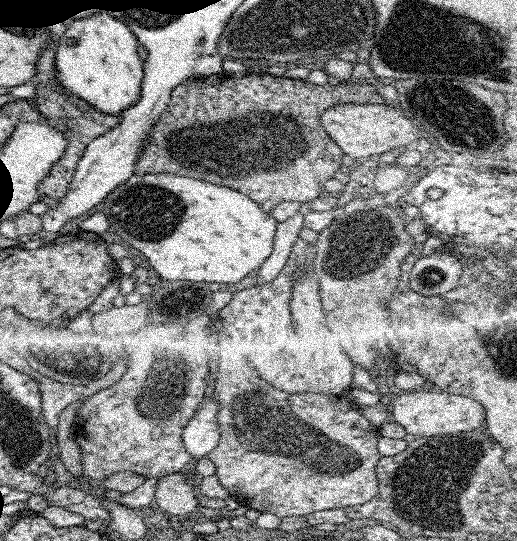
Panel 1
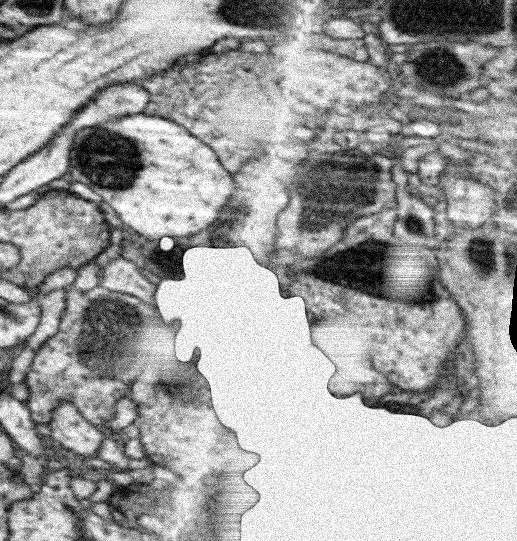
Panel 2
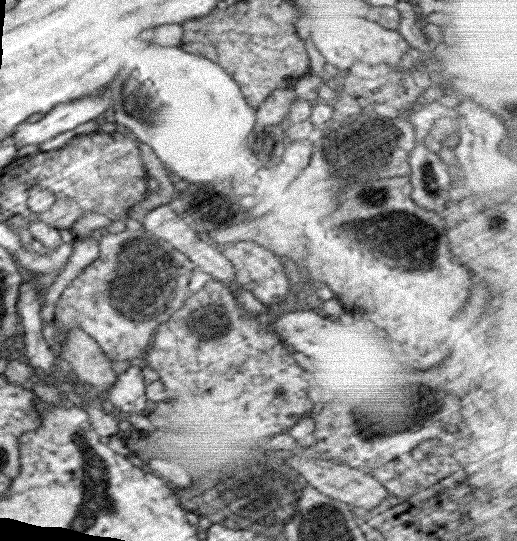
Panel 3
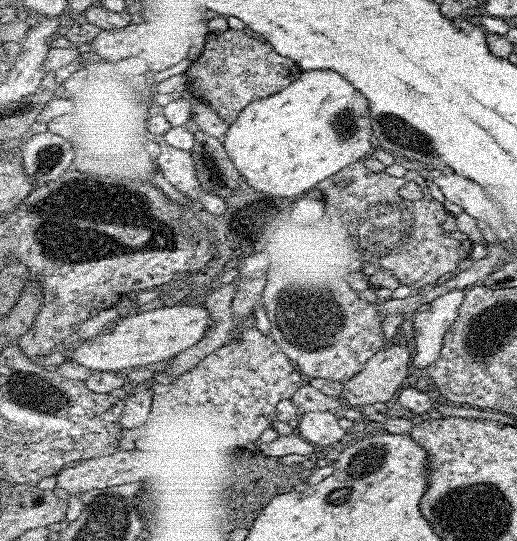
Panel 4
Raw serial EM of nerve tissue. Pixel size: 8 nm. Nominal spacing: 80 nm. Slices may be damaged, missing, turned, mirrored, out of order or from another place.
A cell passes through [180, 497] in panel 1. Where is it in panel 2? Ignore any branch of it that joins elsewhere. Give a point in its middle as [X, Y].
[69, 428]

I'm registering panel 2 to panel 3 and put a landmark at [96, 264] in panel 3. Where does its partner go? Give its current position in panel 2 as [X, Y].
[66, 324]

